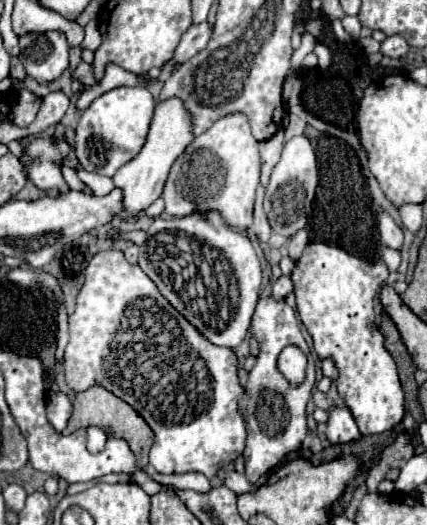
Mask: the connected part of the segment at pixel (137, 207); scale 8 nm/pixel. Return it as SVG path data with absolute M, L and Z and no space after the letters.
M169 99L161 101L155 107L153 123L147 135L147 141L137 157L133 157L129 163L125 163L119 173L113 177L113 183L117 189L123 191L123 211L129 219L135 219L141 211L145 211L151 203L155 203L161 197L165 179L169 175L169 169L173 161L185 151L185 147L193 141L191 133L191 117L187 109L183 107L181 99Z

